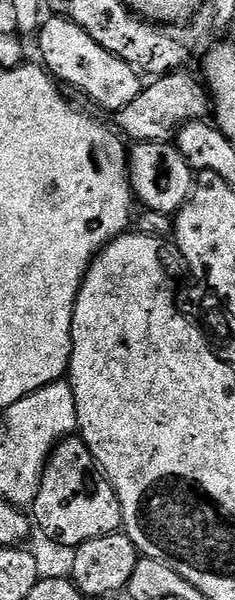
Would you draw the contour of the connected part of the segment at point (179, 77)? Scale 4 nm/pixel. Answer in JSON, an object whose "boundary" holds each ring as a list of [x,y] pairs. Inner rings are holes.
{"boundary":[[[181,69],[173,71],[170,75],[159,76],[155,81],[149,82],[130,105],[115,112],[115,126],[129,140],[132,138],[133,144],[167,143],[187,123],[192,123],[195,119],[204,119],[209,114],[210,96],[207,86],[197,76],[196,80],[186,72],[187,70]]]}

